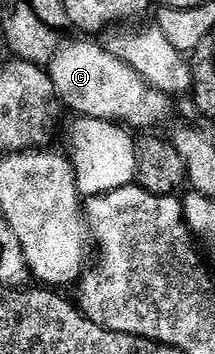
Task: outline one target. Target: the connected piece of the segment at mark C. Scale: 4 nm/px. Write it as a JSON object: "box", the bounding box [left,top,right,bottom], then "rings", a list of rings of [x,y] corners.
{"box":[49,37,172,129],"rings":[[[79,37],[76,43],[67,43],[51,59],[49,74],[55,86],[58,102],[64,103],[76,116],[85,118],[108,119],[113,123],[126,125],[128,128],[143,127],[139,129],[159,129],[163,122],[171,115],[172,96],[166,95],[151,87],[129,64],[124,63],[118,54],[106,51],[99,43],[86,43],[86,38]]]}

